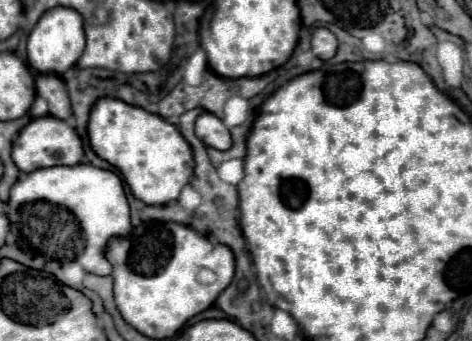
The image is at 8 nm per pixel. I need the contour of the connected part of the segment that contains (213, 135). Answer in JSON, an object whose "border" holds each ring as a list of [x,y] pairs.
{"border":[[[200,114],[196,120],[196,136],[206,144],[216,150],[228,150],[232,146],[232,138],[228,128],[222,124],[220,118],[214,114]]]}

